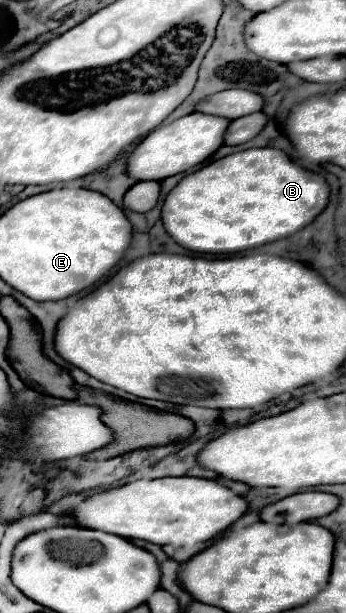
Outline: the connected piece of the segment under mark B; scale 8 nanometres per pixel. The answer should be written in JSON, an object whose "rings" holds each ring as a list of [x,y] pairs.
{"rings":[[[248,148],[186,174],[162,204],[166,232],[186,250],[236,254],[308,226],[328,202],[330,190],[320,174],[296,166],[278,148]]]}

